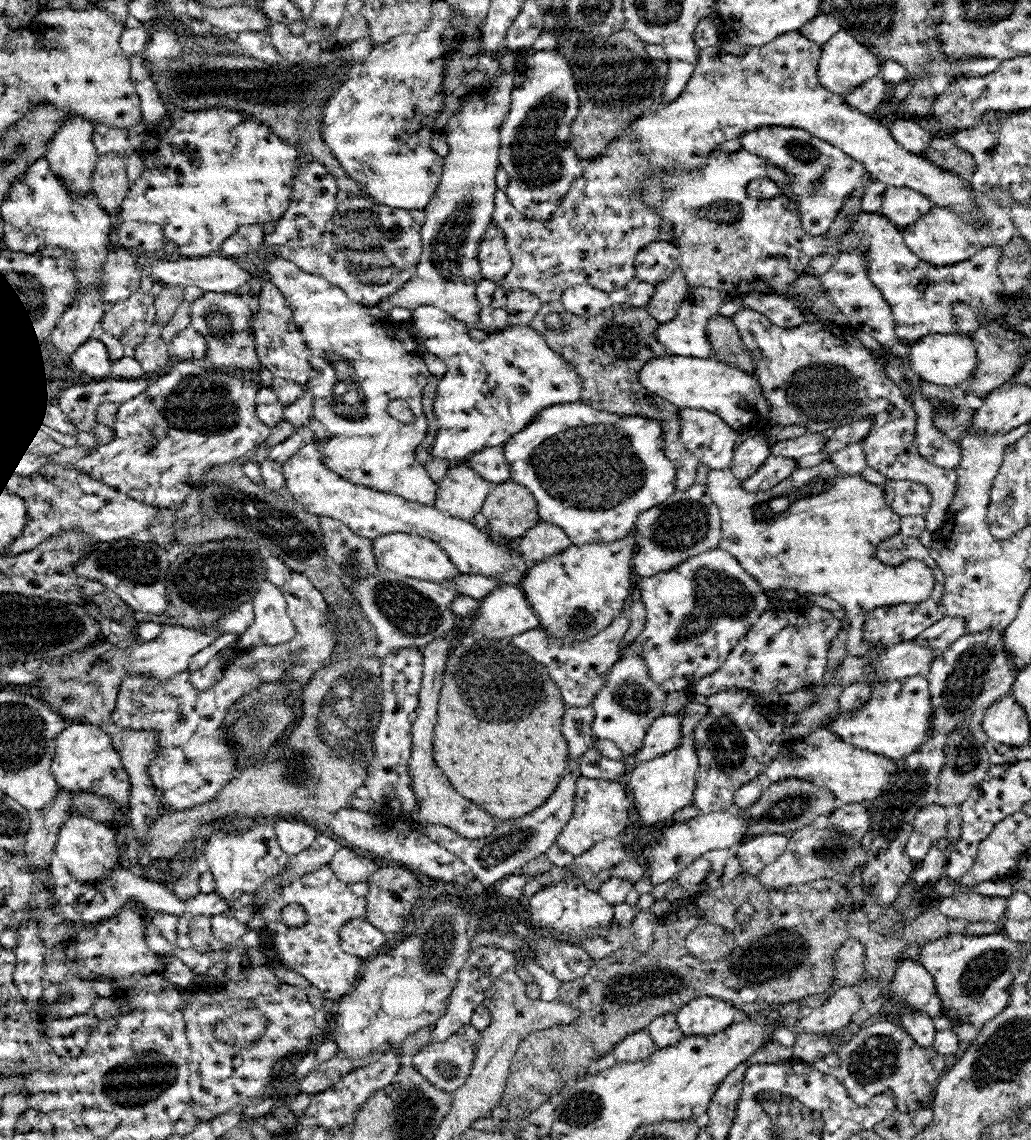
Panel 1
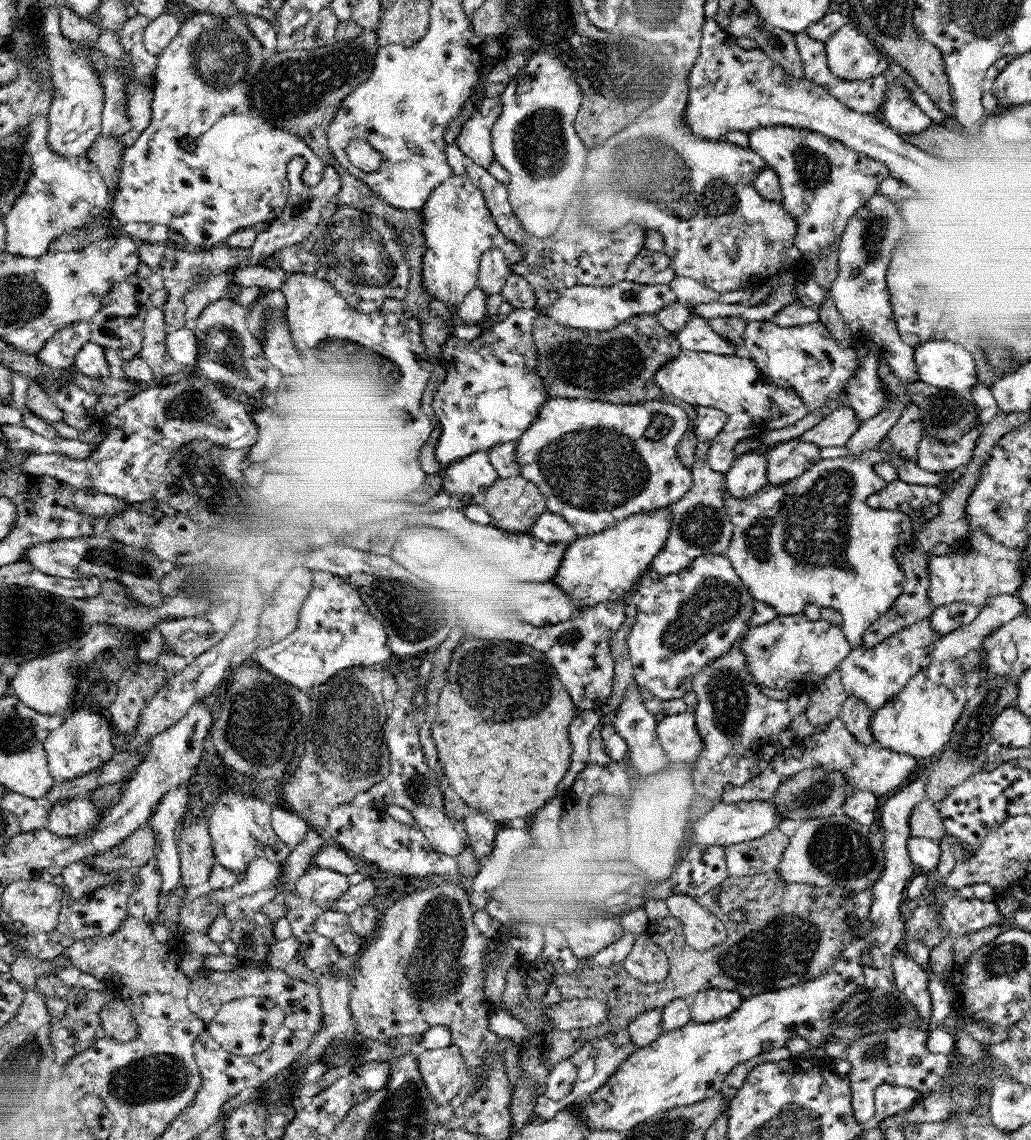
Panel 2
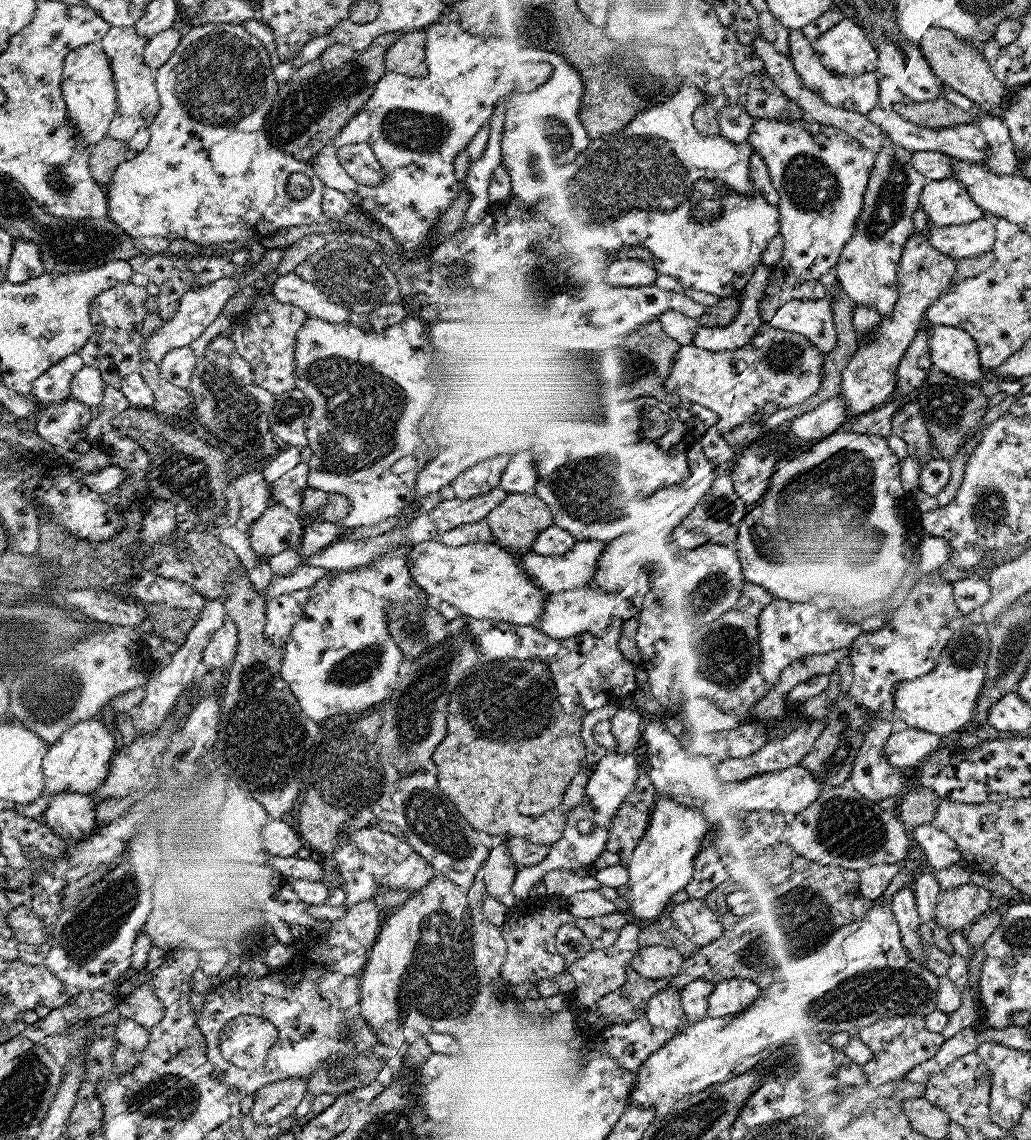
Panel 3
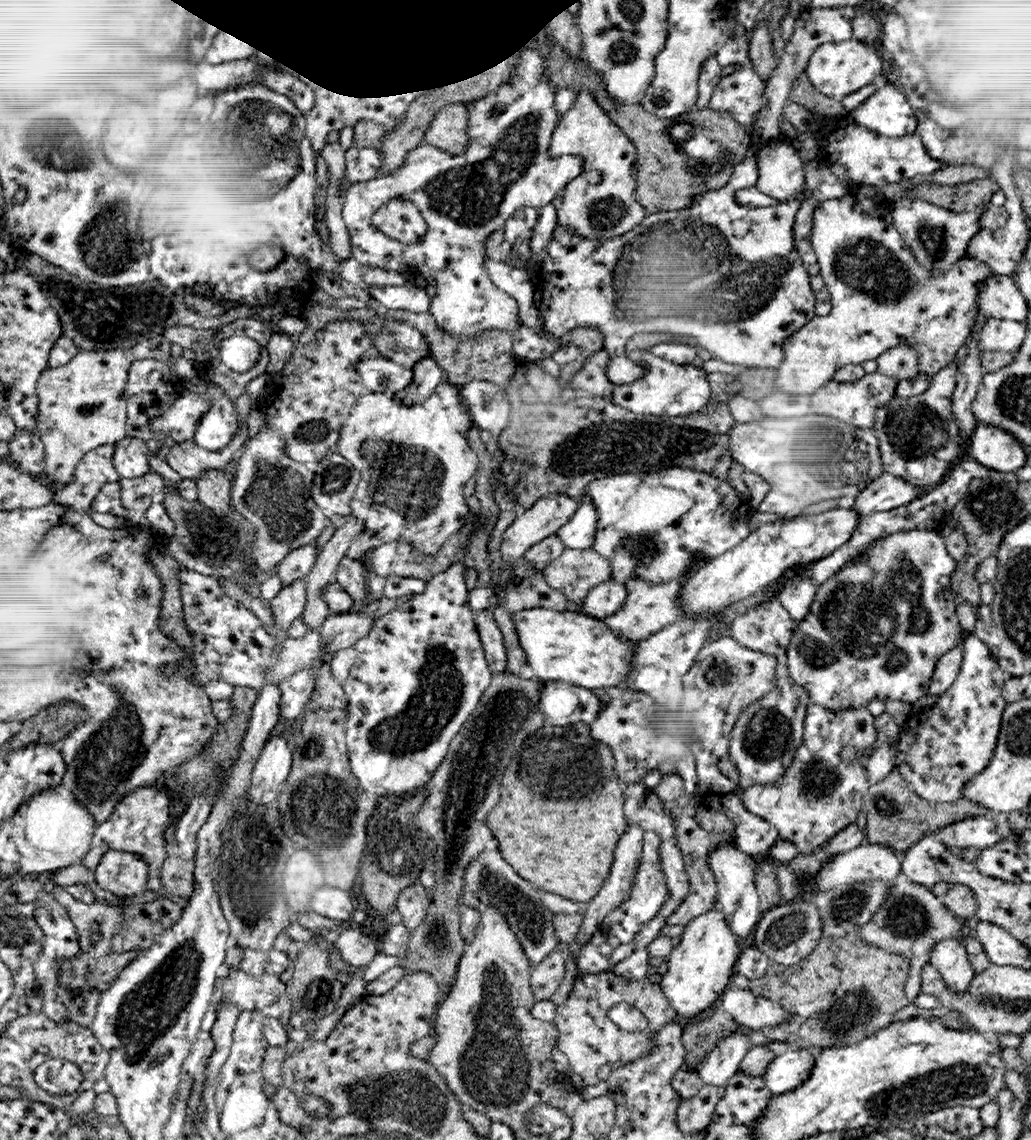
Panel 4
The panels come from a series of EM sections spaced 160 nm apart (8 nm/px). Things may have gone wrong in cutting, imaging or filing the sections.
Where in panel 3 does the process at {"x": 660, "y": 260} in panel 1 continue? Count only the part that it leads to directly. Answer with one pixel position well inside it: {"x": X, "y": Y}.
{"x": 624, "y": 273}

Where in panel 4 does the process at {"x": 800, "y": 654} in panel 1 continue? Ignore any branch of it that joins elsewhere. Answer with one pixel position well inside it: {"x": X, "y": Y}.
{"x": 819, "y": 795}

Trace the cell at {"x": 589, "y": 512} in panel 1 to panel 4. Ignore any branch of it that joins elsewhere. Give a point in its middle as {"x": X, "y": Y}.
{"x": 650, "y": 525}

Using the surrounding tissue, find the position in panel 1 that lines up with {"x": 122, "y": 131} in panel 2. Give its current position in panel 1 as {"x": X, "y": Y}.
{"x": 122, "y": 131}

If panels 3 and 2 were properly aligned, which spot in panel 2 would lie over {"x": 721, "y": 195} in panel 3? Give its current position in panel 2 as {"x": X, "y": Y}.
{"x": 729, "y": 194}

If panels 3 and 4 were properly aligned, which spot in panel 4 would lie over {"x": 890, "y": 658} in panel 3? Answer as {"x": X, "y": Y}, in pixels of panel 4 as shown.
{"x": 937, "y": 748}

